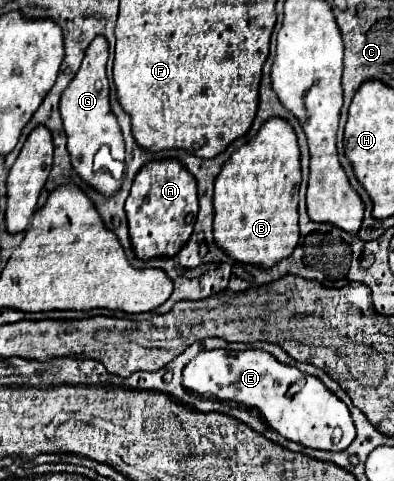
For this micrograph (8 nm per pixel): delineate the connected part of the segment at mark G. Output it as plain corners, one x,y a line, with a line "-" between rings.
96,38
84,56
84,62
74,76
74,80
68,84
68,88
62,92
60,100
60,114
64,122
64,130
68,136
68,154
70,162
76,170
76,174
92,186
96,192
102,196
114,196
122,182
114,180
108,172
94,172
92,170
92,158
98,152
102,144
108,144
112,150
112,156
124,158
124,140
122,132
118,126
116,116
110,110
110,100
108,100
108,76
106,76
106,62
108,62
108,42
106,38

